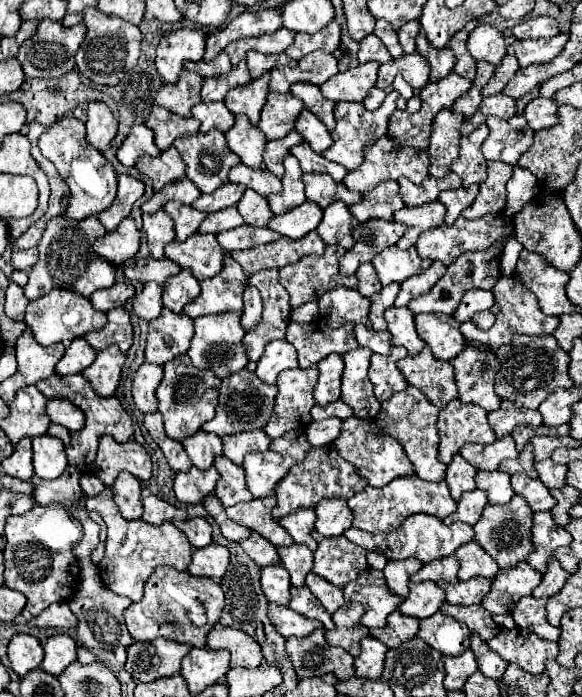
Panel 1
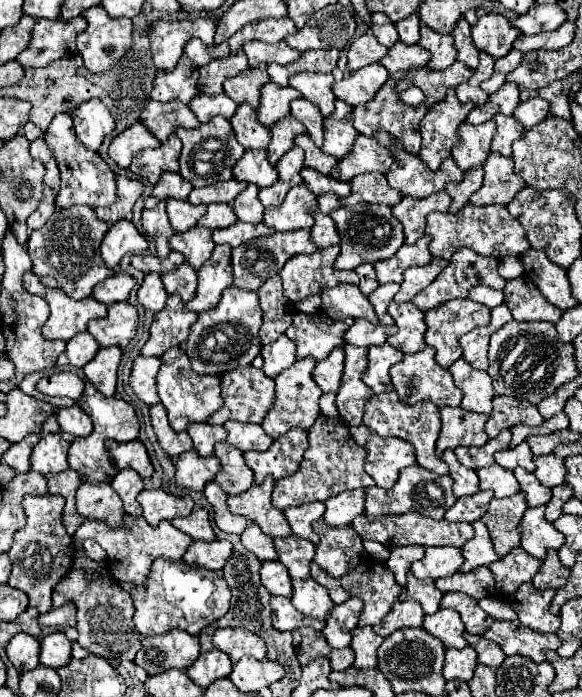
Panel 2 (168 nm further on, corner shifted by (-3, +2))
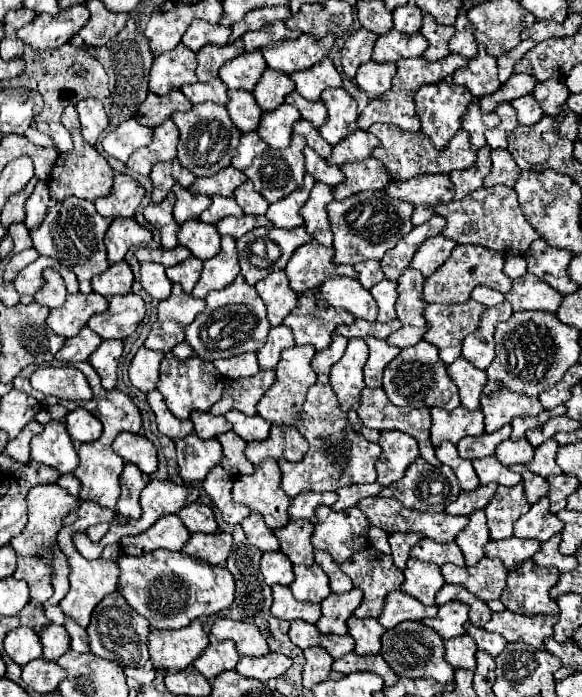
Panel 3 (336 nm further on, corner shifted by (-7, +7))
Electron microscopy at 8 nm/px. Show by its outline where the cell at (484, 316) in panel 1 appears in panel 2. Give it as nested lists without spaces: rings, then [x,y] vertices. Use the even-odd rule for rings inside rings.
[[[452,299],[448,303],[442,303],[440,307],[434,307],[432,311],[424,313],[424,321],[428,325],[426,331],[426,345],[436,349],[436,361],[440,367],[448,369],[456,359],[462,357],[462,347],[458,343],[462,333],[468,333],[472,329],[488,325],[490,323],[490,309],[480,303],[474,303],[470,299]]]

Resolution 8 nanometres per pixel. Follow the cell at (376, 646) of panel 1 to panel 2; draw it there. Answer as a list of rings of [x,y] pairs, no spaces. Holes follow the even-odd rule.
[[[356,627],[352,631],[352,649],[354,649],[354,667],[366,669],[366,667],[376,667],[376,651],[384,639],[372,631],[372,627]]]

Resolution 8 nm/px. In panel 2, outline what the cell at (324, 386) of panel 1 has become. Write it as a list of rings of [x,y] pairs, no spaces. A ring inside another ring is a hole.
[[[336,347],[326,359],[318,361],[312,375],[316,385],[324,393],[336,393],[342,383],[342,373],[344,373],[344,349]]]

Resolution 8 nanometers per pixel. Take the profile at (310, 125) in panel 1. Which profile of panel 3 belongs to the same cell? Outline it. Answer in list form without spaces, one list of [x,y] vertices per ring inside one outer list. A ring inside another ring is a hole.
[[[298,92],[288,94],[286,102],[292,104],[292,106],[296,106],[296,108],[300,110],[302,118],[308,120],[314,128],[320,128],[320,126],[326,122],[326,116],[328,116],[328,114],[326,114],[326,106],[324,106],[322,102],[310,102],[310,100],[302,98]]]

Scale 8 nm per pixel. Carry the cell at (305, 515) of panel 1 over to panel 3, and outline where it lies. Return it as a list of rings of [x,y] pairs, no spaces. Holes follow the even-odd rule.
[[[308,492],[308,494],[298,494],[298,496],[294,498],[292,508],[290,508],[288,512],[290,512],[292,518],[306,518],[306,520],[310,520],[312,524],[316,524],[316,522],[318,522],[318,520],[316,520],[316,514],[314,514],[316,508],[318,508],[320,504],[332,506],[332,504],[336,502],[336,498],[338,498],[336,492],[324,492],[324,494],[320,494],[320,492]]]

